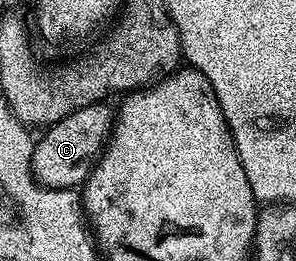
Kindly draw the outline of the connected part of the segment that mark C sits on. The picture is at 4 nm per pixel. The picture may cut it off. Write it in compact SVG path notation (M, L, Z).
M94 103L86 105L84 108L77 109L76 112L70 113L56 123L43 129L40 137L34 143L34 151L32 152L32 166L34 168L34 177L44 186L56 188L57 190L71 190L78 188L85 183L94 171L94 165L101 158L103 150L106 149L106 143L109 142L113 125L116 121L115 111L111 110L109 103Z

